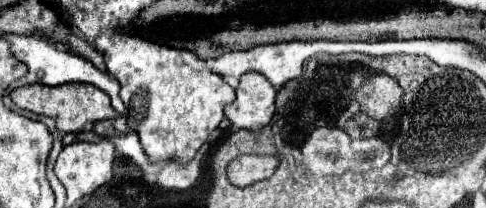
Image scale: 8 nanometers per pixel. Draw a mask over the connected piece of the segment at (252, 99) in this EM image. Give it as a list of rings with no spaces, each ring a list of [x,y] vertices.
[[[257,72],[243,74],[235,100],[225,106],[225,116],[231,120],[233,128],[261,130],[271,122],[273,114],[275,88],[271,82]]]

